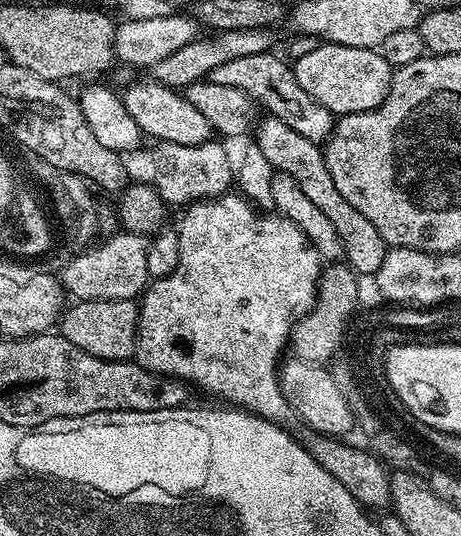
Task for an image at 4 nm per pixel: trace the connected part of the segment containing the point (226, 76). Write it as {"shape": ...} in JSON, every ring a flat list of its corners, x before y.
{"shape":[[276,52,260,53,259,55,243,55,243,59,231,59,227,63,222,63,211,71,208,80,215,83,223,83,223,87,239,87,239,91,247,94,252,101,268,116,283,119,291,131,299,131,303,139,311,139,318,143,328,141,333,133,335,115,323,107,323,103,315,103,303,87,295,79,290,62,276,57]]}

